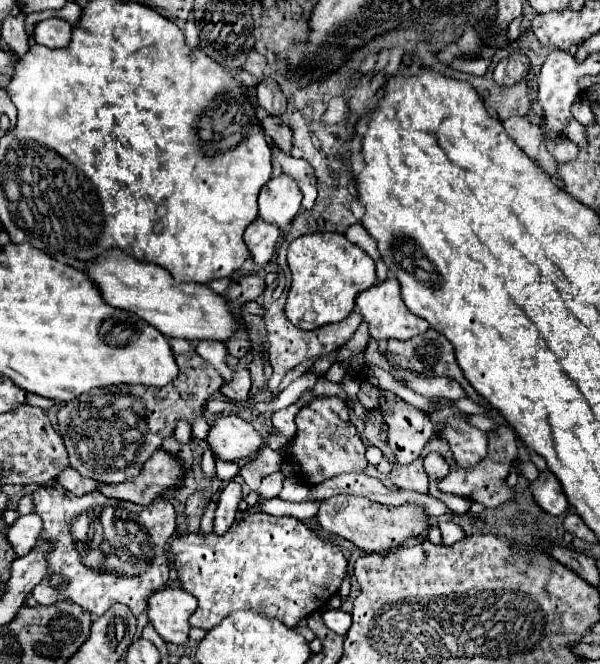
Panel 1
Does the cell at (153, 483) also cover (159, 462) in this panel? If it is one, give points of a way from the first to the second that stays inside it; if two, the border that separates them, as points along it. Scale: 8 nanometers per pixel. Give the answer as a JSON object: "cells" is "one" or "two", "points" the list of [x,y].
{"cells":"one","points":[[166,472]]}

